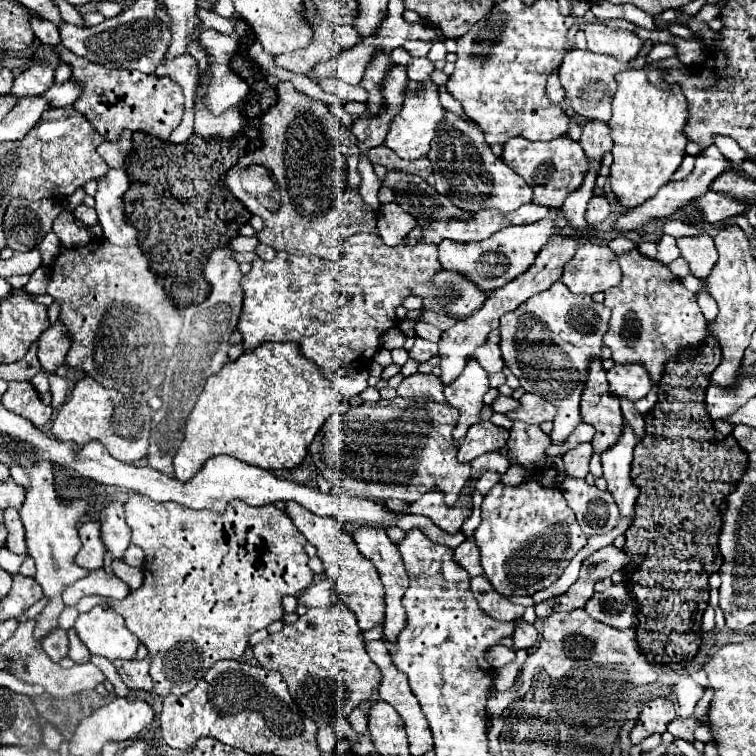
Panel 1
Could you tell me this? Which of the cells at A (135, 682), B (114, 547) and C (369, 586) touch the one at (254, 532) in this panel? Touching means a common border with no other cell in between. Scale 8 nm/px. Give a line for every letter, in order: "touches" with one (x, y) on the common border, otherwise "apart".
A: touches (148, 673)
B: touches (127, 524)
C: touches (296, 526)

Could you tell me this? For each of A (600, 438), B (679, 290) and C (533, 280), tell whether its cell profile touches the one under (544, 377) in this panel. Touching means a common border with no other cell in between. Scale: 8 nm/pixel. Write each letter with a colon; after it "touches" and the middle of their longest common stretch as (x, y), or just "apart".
A: touches (584, 387)
B: touches (608, 321)
C: touches (525, 301)

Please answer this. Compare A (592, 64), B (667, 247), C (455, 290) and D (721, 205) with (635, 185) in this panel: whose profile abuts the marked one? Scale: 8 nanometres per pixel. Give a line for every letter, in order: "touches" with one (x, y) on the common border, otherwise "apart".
A: touches (614, 92)
B: apart
C: apart
D: apart

